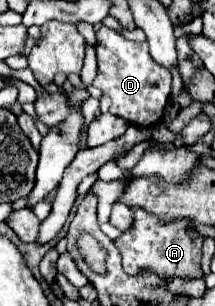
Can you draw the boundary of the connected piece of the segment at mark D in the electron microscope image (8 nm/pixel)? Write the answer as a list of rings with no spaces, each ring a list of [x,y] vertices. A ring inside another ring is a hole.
[[[96,23],[94,31],[98,37],[98,75],[92,85],[112,99],[110,113],[126,119],[128,123],[134,123],[136,127],[156,127],[162,121],[166,105],[170,101],[170,71],[158,67],[158,63],[150,57],[146,43],[128,41],[102,23]]]

